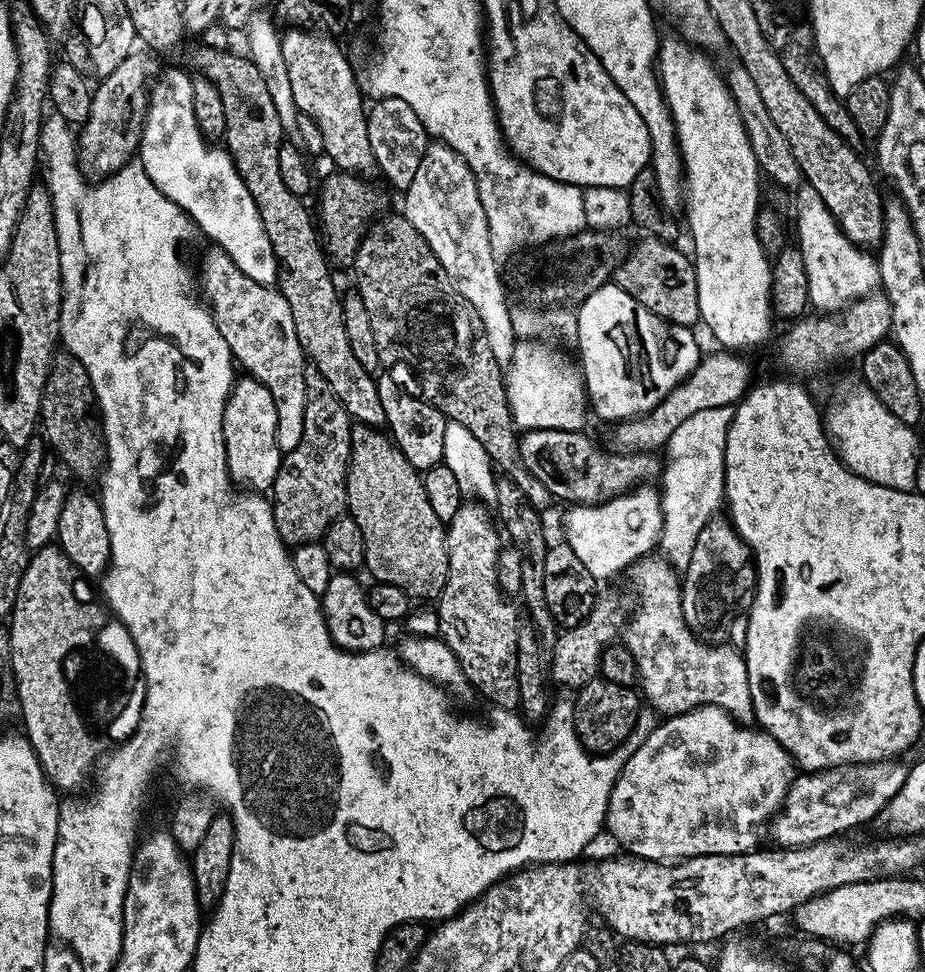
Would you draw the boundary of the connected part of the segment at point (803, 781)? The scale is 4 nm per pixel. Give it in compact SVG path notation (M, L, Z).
M874 760L870 764L843 764L841 768L828 768L825 772L809 772L797 775L792 781L792 788L784 799L782 811L771 821L772 836L781 848L801 848L807 844L817 844L820 840L830 840L841 834L848 834L851 828L864 824L867 820L875 821L886 802L902 790L908 777L909 765L891 760Z

